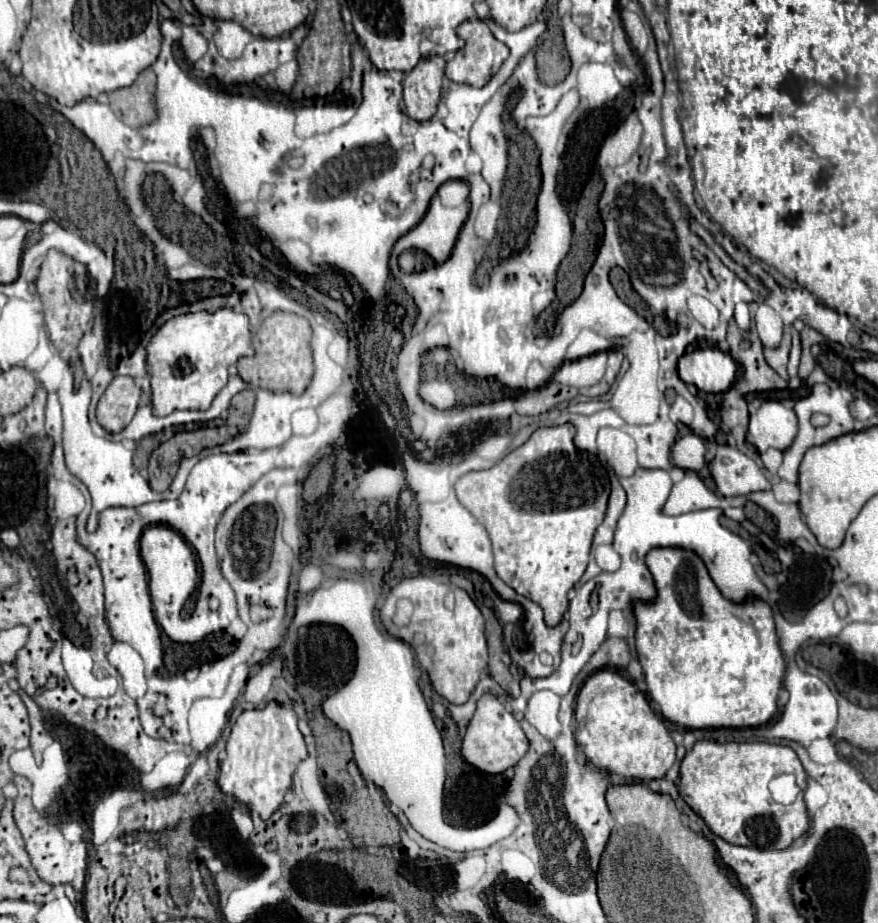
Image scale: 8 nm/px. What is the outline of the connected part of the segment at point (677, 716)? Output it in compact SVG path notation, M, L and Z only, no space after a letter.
M656 548L646 556L646 564L656 580L656 588L658 588L658 598L654 602L636 602L634 604L634 616L636 616L636 650L638 650L638 660L644 668L644 676L646 676L646 684L648 684L648 694L650 698L660 706L662 714L670 720L676 722L680 726L686 728L748 728L748 726L762 726L766 724L774 714L776 714L776 698L782 686L782 676L784 676L784 656L780 652L778 646L778 638L774 632L774 618L772 618L772 610L766 602L762 600L748 600L742 604L734 604L730 600L726 600L720 590L716 588L716 584L712 582L712 578L706 572L704 562L690 550L682 550L682 548Z

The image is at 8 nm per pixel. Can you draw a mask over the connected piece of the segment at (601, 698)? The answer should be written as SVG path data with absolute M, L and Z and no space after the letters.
M612 670L594 672L578 692L576 740L586 758L608 772L634 780L662 778L676 762L676 744L666 726L650 708L646 696L624 676Z

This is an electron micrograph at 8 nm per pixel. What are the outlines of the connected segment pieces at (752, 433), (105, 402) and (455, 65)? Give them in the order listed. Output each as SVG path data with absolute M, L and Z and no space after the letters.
M766 400L760 410L750 416L748 442L764 454L768 448L788 450L798 432L796 414L790 408L784 408L778 401Z
M116 376L106 392L100 396L96 418L110 432L120 432L136 414L140 400L140 388L130 376Z
M466 20L464 24L458 26L458 36L464 38L466 46L462 50L458 50L456 56L450 62L446 62L446 76L452 82L458 82L458 84L470 84L470 86L484 86L484 84L488 84L490 78L502 66L502 62L508 58L506 44L498 42L482 20Z

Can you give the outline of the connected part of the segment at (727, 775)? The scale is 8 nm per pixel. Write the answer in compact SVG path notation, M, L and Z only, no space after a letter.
M700 740L692 750L686 752L680 764L680 796L682 800L706 822L706 826L722 840L738 846L780 850L790 846L800 838L808 826L810 818L802 798L790 806L774 802L768 782L774 776L794 775L796 784L804 791L807 775L796 756L788 746L768 744L768 742L710 742Z

